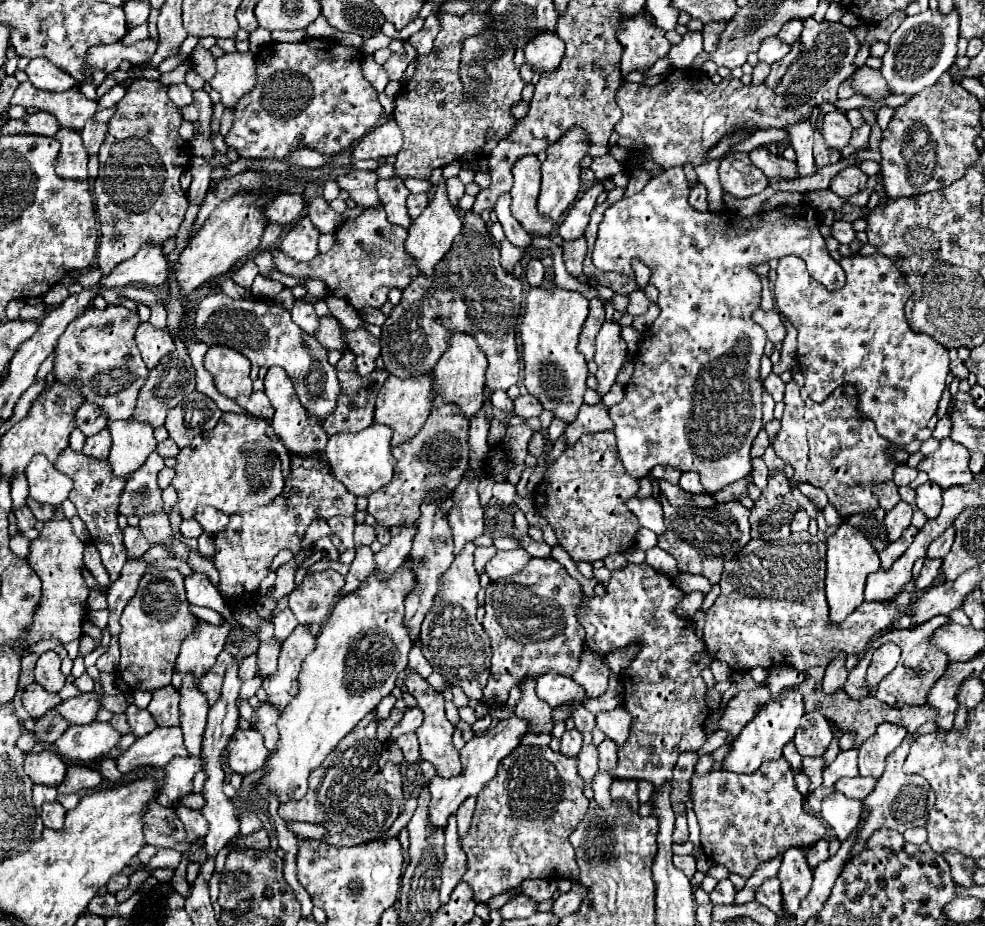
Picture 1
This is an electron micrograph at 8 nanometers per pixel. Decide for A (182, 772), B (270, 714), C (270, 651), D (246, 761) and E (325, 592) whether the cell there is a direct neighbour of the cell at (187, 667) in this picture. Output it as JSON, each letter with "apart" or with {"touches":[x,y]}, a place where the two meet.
{"A":"apart","B":"apart","C":"apart","D":"apart","E":"apart"}

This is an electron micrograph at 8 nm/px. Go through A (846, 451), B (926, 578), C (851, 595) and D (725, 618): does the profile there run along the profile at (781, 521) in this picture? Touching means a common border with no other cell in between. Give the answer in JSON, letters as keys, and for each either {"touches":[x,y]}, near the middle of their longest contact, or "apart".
{"A":"apart","B":"apart","C":"apart","D":{"touches":[771,540]}}

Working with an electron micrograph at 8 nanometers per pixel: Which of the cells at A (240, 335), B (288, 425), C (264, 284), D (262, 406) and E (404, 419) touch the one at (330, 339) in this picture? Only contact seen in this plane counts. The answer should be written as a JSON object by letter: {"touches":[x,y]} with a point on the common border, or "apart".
{"A":{"touches":[320,343]},"B":"apart","C":"apart","D":"apart","E":"apart"}

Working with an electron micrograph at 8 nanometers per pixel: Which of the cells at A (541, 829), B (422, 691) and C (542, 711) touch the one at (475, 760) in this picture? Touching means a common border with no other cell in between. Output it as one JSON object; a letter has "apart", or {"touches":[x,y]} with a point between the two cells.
{"A":{"touches":[496,770]},"B":{"touches":[458,773]},"C":{"touches":[524,720]}}

